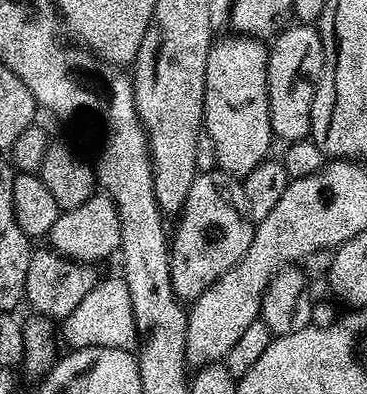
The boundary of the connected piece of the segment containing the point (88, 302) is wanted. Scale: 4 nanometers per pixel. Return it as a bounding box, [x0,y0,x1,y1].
[61,277,139,351]

